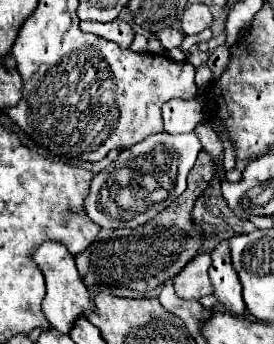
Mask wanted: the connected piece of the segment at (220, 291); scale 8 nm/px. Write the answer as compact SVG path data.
M227 240L219 242L211 250L211 268L209 268L209 278L215 288L215 298L223 304L223 308L229 314L243 316L245 314L245 302L241 296L241 284L237 278L237 272L231 266L231 256L229 256L229 244Z

